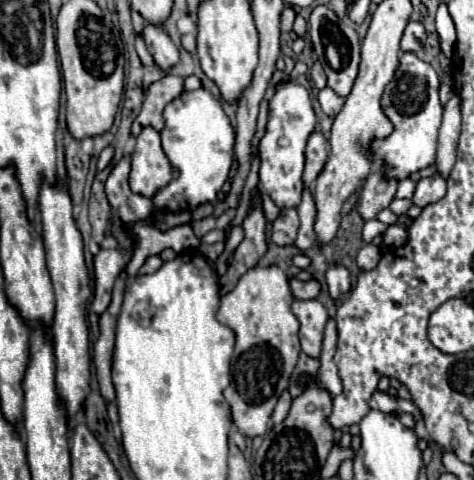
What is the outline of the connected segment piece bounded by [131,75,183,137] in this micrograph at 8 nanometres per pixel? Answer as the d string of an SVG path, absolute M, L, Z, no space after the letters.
M165 75L159 81L155 81L147 91L141 113L135 117L135 121L131 125L131 135L137 137L143 127L153 127L155 131L161 131L165 125L165 121L161 117L163 109L167 103L171 103L175 97L179 97L181 91L183 91L183 77Z

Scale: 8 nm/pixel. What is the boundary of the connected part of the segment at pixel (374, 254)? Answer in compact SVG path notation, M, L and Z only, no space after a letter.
M367 243L367 245L357 253L357 259L355 259L355 261L357 261L357 267L359 267L361 271L371 271L371 269L375 269L375 265L379 263L379 259L381 259L379 247Z

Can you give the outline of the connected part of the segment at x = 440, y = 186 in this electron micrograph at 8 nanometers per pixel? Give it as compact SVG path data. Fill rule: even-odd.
M435 173L431 177L419 179L413 193L413 203L423 209L431 203L437 203L443 195L445 195L445 179L441 177L441 173Z

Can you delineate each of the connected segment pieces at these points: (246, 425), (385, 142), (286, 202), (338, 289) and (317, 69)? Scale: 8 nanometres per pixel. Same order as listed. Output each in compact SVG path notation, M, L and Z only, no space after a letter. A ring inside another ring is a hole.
M277 265L251 267L241 275L235 289L221 297L217 319L233 329L237 337L231 359L233 381L223 395L231 407L233 423L245 437L265 435L277 399L289 387L289 377L301 351L299 321L291 313L291 303L289 279Z
M401 53L401 65L395 79L387 85L381 105L385 115L393 123L393 133L387 139L377 139L371 143L373 157L385 161L389 167L387 177L407 179L411 173L425 169L435 163L437 135L443 117L443 105L439 101L439 77L435 69L421 61L415 53Z
M287 81L279 83L277 93L269 101L267 133L263 135L259 143L259 157L261 157L259 187L263 193L267 193L275 201L279 209L297 207L301 201L305 145L309 135L315 131L315 123L317 123L317 117L315 117L307 89L297 83L287 83Z
M335 265L327 271L327 285L329 295L335 301L341 301L351 291L351 273L343 265Z
M313 63L313 67L311 67L311 79L313 79L313 83L317 85L317 89L323 89L325 85L327 85L327 77L325 77L325 73L323 73L323 67L319 65L319 63Z

